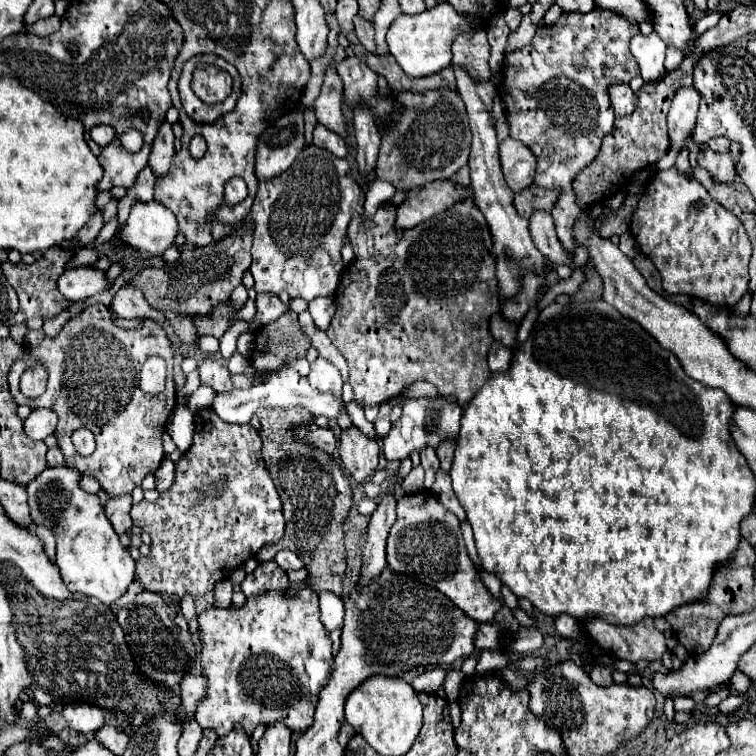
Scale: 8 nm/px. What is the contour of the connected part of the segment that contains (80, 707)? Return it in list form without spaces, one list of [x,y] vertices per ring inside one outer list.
[[[67,704],[63,706],[63,716],[73,730],[87,736],[93,736],[93,732],[97,732],[105,724],[105,712],[101,712],[99,706],[93,704]]]

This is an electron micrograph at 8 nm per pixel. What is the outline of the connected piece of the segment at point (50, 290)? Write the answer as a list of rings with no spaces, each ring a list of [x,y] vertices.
[[[53,246],[53,248],[49,248],[41,256],[41,260],[35,260],[33,264],[3,262],[3,274],[7,276],[9,284],[15,288],[15,292],[19,296],[17,324],[21,324],[23,320],[27,320],[31,316],[41,316],[43,320],[45,318],[53,318],[53,316],[57,316],[61,310],[65,310],[69,306],[69,300],[65,300],[63,296],[59,296],[59,292],[57,292],[57,278],[65,272],[65,264],[71,258],[73,258],[73,250]]]

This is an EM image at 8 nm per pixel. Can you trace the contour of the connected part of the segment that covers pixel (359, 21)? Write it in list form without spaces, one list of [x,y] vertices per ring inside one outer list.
[[[355,16],[353,24],[355,24],[355,34],[357,34],[359,42],[365,46],[365,50],[367,52],[375,52],[375,42],[373,42],[375,30],[373,30],[373,22],[369,22],[369,20],[361,18],[361,16]]]

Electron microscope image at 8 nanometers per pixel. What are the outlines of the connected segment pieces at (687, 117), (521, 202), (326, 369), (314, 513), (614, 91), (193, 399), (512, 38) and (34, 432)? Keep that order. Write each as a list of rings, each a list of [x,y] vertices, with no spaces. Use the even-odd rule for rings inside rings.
[[[681,88],[677,96],[673,98],[673,104],[667,114],[667,130],[669,130],[669,140],[671,148],[665,158],[657,162],[657,170],[667,170],[675,164],[679,152],[685,148],[685,138],[693,134],[695,128],[695,116],[699,110],[699,92],[691,88]]]
[[[531,186],[525,192],[515,194],[515,208],[523,218],[529,218],[533,214],[533,210],[545,210],[551,212],[551,208],[555,206],[559,192],[555,190],[545,190],[539,186]]]
[[[317,358],[311,364],[309,384],[313,388],[317,388],[319,392],[341,394],[341,376],[339,376],[339,370],[331,362],[327,362],[325,358]]]
[[[259,408],[255,416],[261,422],[261,440],[263,440],[263,460],[275,488],[283,502],[283,514],[287,520],[283,540],[275,548],[287,548],[295,552],[307,568],[305,588],[321,592],[341,594],[341,578],[345,576],[345,548],[343,548],[343,522],[351,508],[351,488],[345,472],[335,464],[333,456],[311,448],[295,438],[295,424],[311,424],[311,412],[305,408],[291,410],[265,410]],[[265,424],[273,424],[267,426]],[[287,432],[287,434],[283,434]]]
[[[615,84],[615,86],[611,86],[609,88],[609,96],[611,96],[611,106],[615,110],[615,116],[627,116],[627,114],[635,112],[637,96],[629,88],[629,84]]]
[[[199,386],[199,388],[189,396],[187,406],[189,406],[191,412],[195,414],[199,408],[209,408],[211,402],[213,402],[213,396],[215,396],[215,390],[213,390],[213,388],[209,388],[209,386]]]
[[[527,14],[527,16],[523,18],[521,26],[519,26],[515,32],[509,34],[509,38],[507,38],[507,46],[505,46],[505,54],[511,52],[511,50],[517,50],[517,48],[527,46],[527,44],[531,42],[535,30],[537,30],[537,26],[531,22],[531,14]]]
[[[37,408],[25,420],[25,434],[31,440],[45,440],[55,432],[55,426],[57,426],[57,414],[47,408]]]

